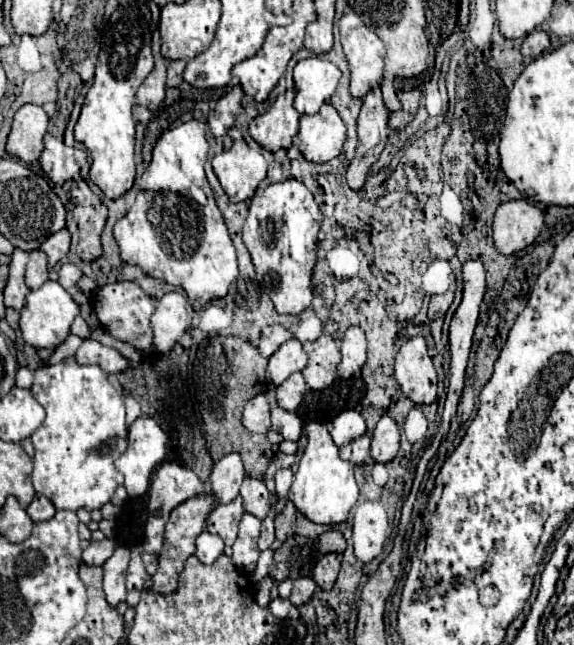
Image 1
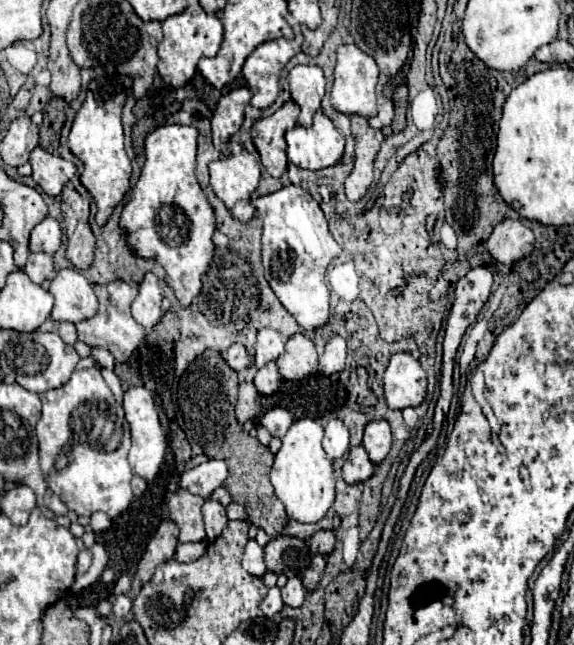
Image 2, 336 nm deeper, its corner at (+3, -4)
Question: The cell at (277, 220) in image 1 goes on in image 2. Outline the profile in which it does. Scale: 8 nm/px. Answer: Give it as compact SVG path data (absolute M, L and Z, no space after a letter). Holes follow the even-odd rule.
M288 185L276 193L252 201L264 223L262 261L264 275L280 303L304 329L318 329L328 321L330 289L326 283L326 267L342 253L342 247L328 231L320 205L302 187Z

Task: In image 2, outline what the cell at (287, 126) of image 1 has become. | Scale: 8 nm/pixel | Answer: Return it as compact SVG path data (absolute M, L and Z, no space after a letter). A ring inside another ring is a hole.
M294 101L284 103L274 115L262 117L252 127L252 141L260 153L260 161L272 177L286 171L286 141L284 133L296 125L300 107Z

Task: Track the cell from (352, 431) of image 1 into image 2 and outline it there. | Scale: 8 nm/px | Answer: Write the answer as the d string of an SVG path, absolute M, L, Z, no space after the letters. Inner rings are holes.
M332 419L326 425L326 435L324 435L322 447L332 461L340 459L348 451L348 427L340 419Z

